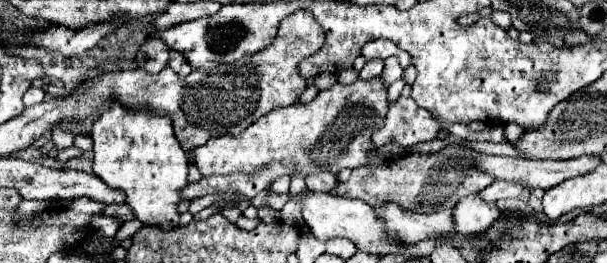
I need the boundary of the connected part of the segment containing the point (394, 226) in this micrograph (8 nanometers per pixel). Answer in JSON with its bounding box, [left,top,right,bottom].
[373,202,453,244]

